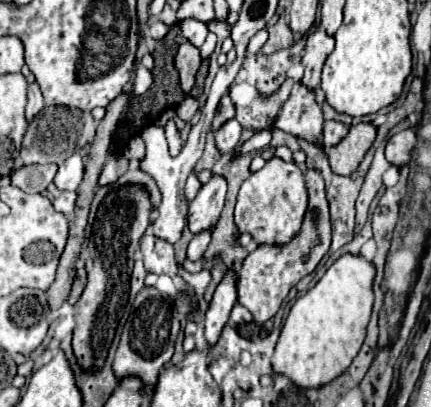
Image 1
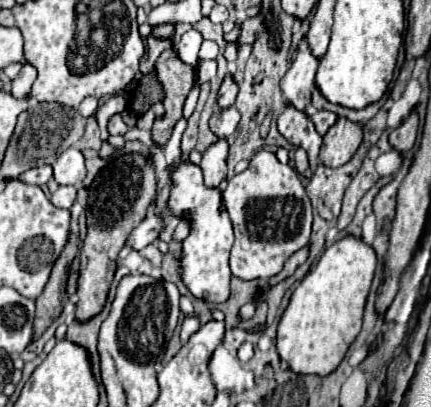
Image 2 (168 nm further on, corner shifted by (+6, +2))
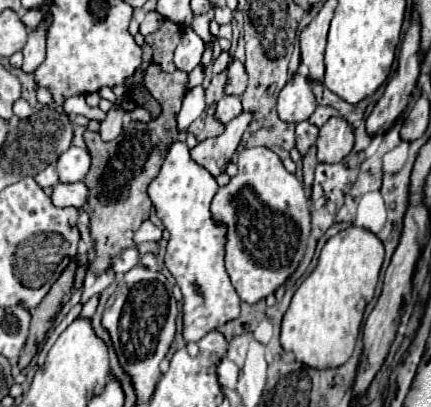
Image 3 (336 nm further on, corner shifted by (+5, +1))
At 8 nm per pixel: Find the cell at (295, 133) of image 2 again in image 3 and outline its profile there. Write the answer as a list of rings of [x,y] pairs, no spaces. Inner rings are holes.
[[[311,148],[305,156],[303,156],[303,188],[305,194],[311,194],[311,184],[313,184],[313,170],[317,166],[317,158],[315,158],[315,148]]]

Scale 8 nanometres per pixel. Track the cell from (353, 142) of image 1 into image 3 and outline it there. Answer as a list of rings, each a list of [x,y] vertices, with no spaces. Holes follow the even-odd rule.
[[[341,116],[329,118],[319,128],[317,138],[317,160],[319,162],[341,162],[353,148],[353,128]]]

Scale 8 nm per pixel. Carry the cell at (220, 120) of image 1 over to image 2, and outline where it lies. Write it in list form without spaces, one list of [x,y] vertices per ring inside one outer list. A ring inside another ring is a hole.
[[[226,75],[222,81],[222,87],[220,87],[220,93],[218,93],[218,107],[220,109],[232,107],[236,95],[238,95],[238,85],[234,83],[234,79],[230,75]]]

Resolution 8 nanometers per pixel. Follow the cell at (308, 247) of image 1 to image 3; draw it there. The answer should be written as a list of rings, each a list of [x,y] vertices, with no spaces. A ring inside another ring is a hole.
[[[303,120],[297,124],[297,150],[301,152],[301,156],[305,156],[309,146],[315,144],[317,134],[319,134],[319,128],[313,126],[309,120]]]

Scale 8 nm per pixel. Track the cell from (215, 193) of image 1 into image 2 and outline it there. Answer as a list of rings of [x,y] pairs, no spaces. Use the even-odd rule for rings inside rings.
[[[226,139],[216,141],[202,155],[200,167],[204,173],[204,181],[206,181],[206,185],[210,185],[210,189],[218,189],[218,185],[226,179],[226,157],[228,157]]]

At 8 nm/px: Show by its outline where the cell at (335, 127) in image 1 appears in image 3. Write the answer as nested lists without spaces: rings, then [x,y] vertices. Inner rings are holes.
[[[317,106],[315,112],[311,114],[309,122],[315,124],[315,126],[323,126],[331,116],[337,116],[337,114],[339,114],[339,112],[337,112],[333,106]]]

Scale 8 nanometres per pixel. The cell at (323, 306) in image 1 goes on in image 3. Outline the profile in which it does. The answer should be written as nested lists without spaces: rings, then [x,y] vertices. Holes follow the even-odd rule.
[[[349,226],[331,236],[321,250],[317,268],[293,294],[281,326],[281,346],[293,352],[299,362],[317,370],[345,364],[359,336],[363,308],[375,294],[383,258],[383,242],[367,228]]]

